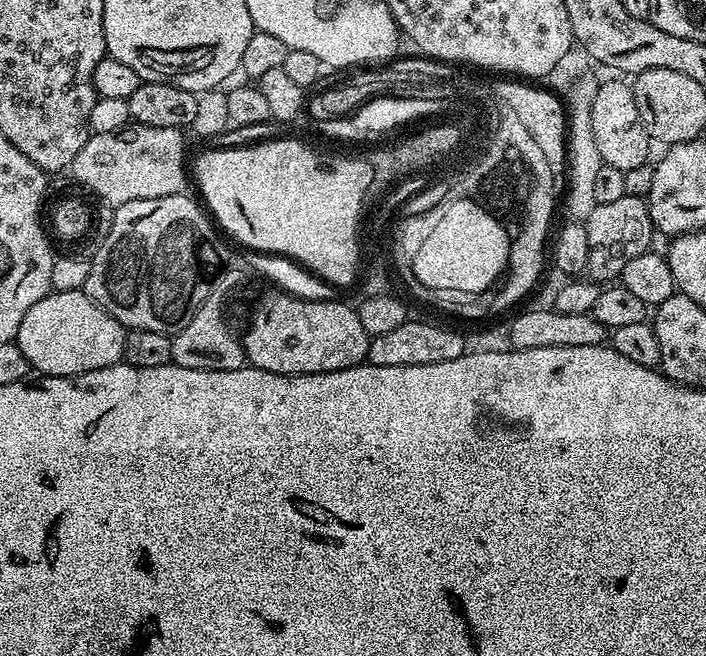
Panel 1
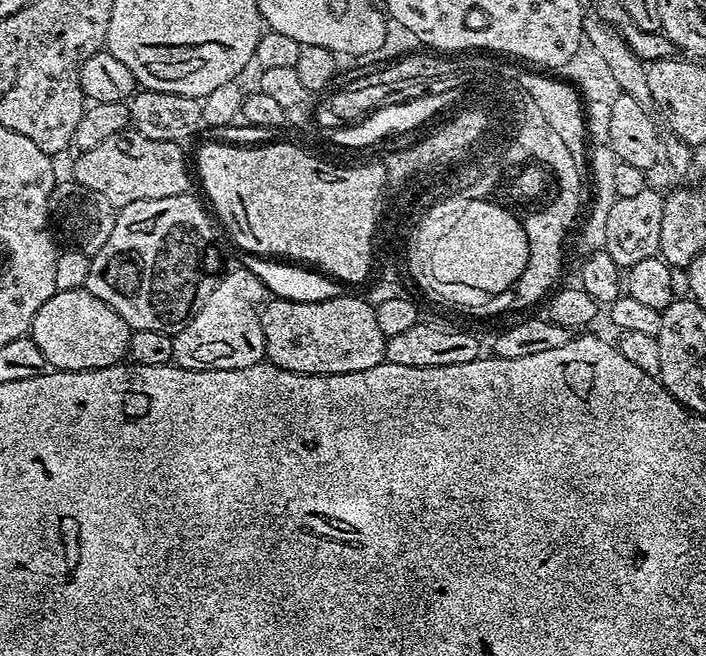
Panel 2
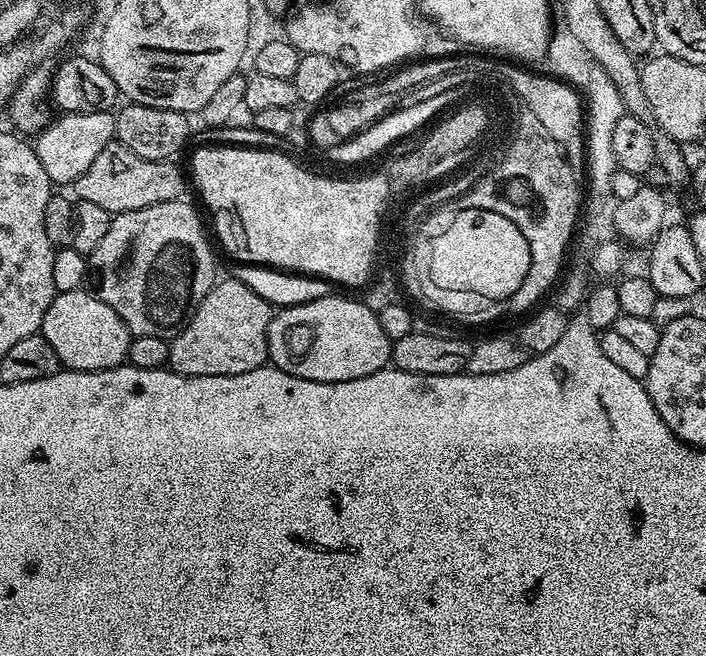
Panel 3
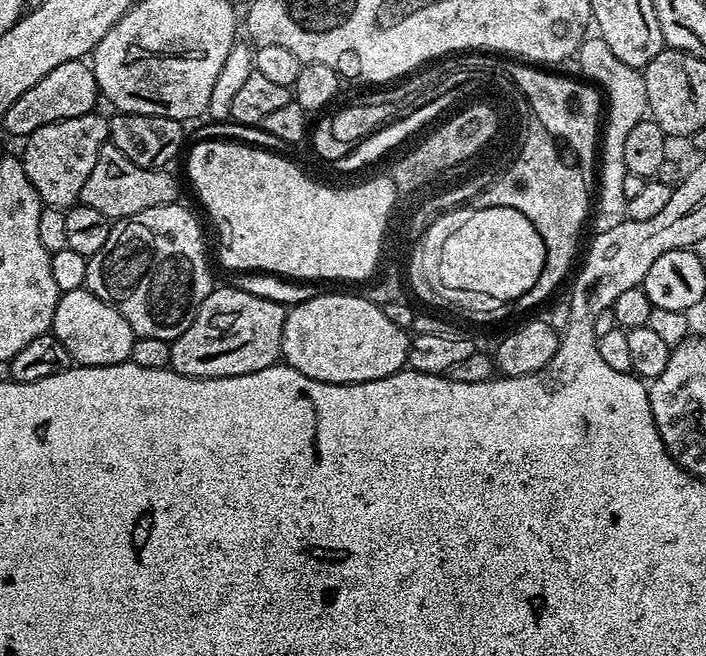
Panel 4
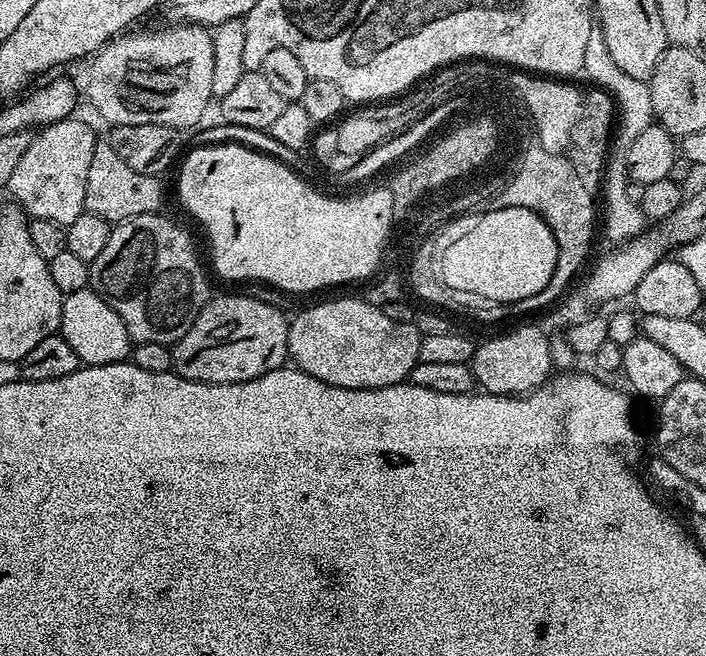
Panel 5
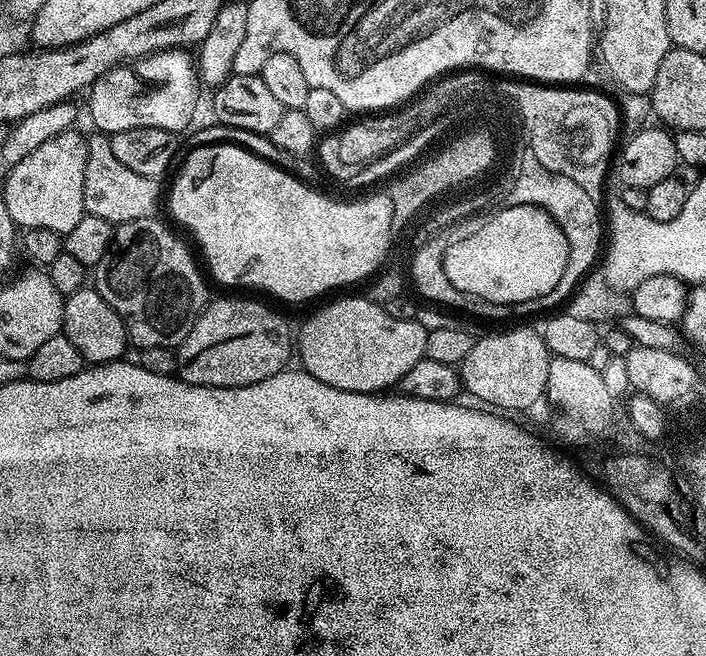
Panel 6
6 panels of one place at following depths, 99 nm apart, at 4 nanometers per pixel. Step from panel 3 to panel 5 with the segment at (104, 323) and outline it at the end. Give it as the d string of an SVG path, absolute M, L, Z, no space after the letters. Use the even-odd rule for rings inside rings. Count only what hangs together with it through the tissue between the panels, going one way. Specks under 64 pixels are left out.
M91 287L64 297L59 336L70 342L70 350L78 354L81 365L118 364L129 359L133 339L128 335L126 322Z

